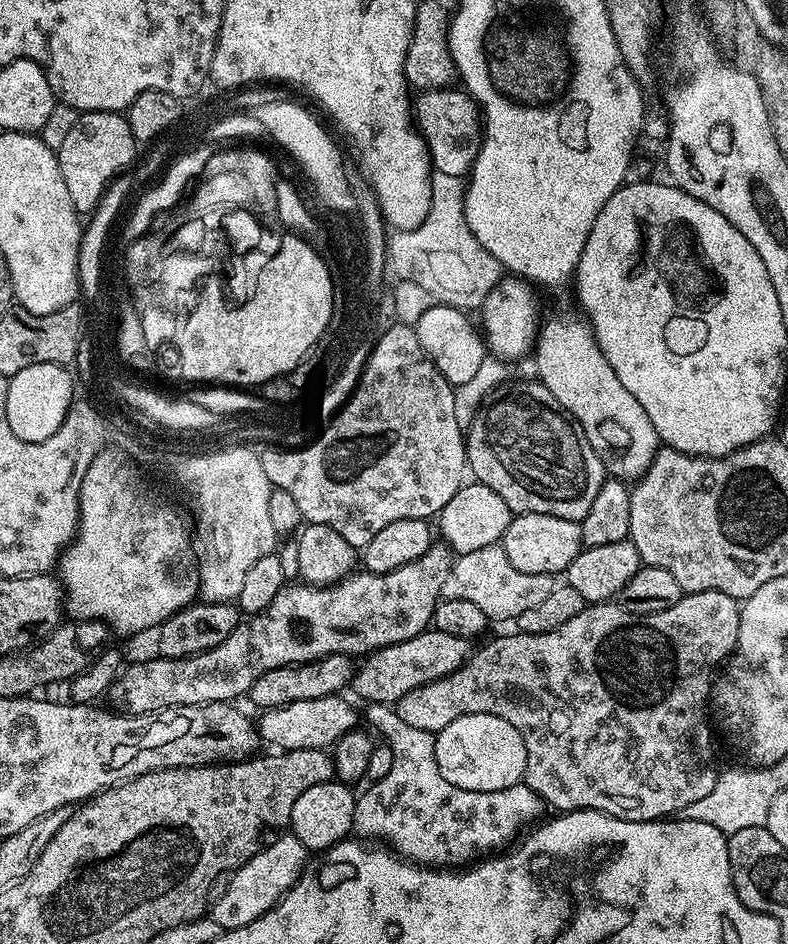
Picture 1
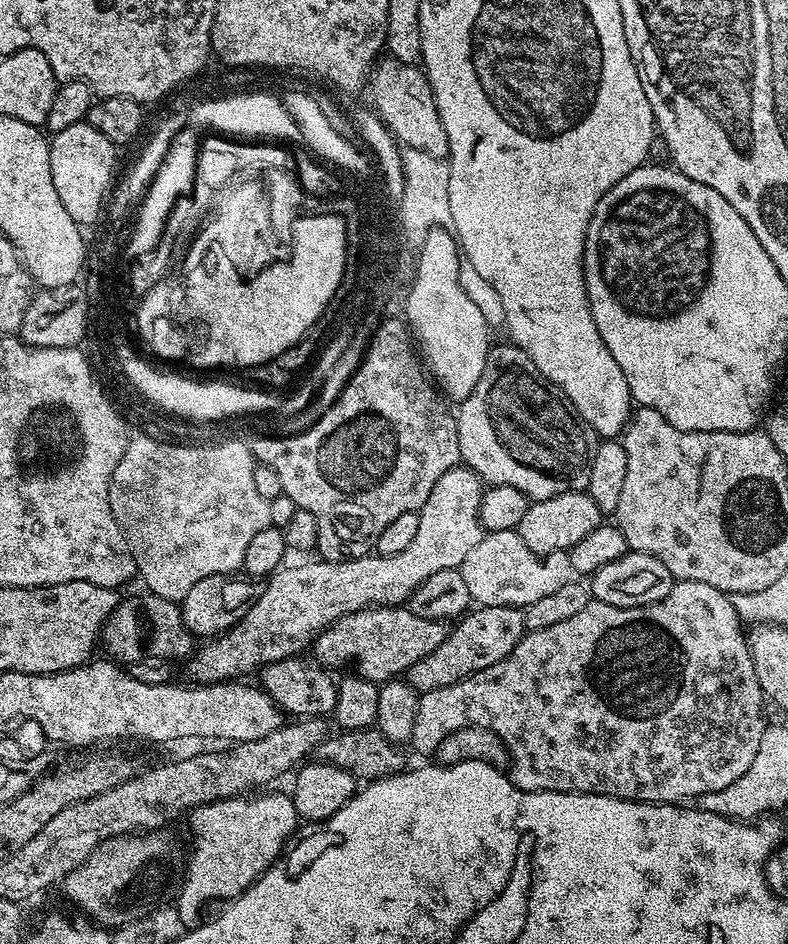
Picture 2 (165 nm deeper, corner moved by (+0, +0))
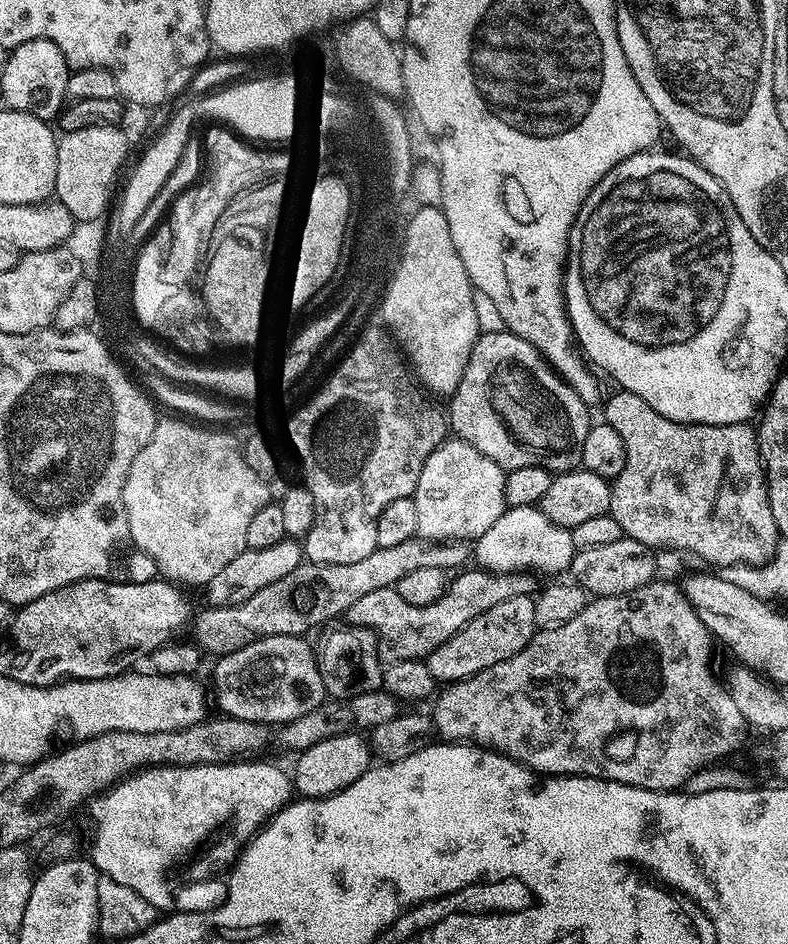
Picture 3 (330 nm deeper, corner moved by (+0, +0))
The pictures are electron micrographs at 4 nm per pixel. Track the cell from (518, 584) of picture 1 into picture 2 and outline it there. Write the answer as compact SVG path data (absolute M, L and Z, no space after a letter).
M502 530L488 532L466 554L459 567L462 582L470 590L473 601L480 606L514 606L525 609L538 598L547 598L553 590L573 583L574 573L567 552L551 552L540 556L526 542L522 542L519 531Z

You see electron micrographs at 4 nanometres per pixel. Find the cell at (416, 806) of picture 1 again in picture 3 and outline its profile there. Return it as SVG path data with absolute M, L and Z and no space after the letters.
M270 635L219 657L214 670L214 696L223 715L284 726L320 707L326 700L315 649L305 637Z

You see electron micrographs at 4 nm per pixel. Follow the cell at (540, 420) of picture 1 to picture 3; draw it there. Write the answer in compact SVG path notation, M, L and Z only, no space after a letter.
M507 330L502 332L481 332L480 337L474 342L474 350L470 350L470 362L466 362L466 370L462 374L462 382L458 382L458 390L454 390L454 394L447 401L447 404L446 416L450 421L451 431L459 439L470 442L470 446L474 446L482 454L486 454L486 458L498 462L500 468L511 470L522 466L542 466L548 472L559 474L581 467L582 442L586 442L586 434L590 427L590 419L588 420L589 405L585 404L582 398L578 398L575 390L553 370L551 364L544 359L542 353L534 345L526 342L526 338L518 338L513 332Z

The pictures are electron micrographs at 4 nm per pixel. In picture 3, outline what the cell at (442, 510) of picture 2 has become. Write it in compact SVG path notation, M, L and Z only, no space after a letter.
M445 438L426 458L422 474L418 474L418 486L414 493L418 530L424 540L473 541L498 518L502 518L506 502L506 472L498 462L486 458L470 442L459 438Z

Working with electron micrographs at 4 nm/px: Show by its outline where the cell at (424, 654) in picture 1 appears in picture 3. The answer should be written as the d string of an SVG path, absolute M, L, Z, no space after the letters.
M533 597L506 598L506 602L498 602L498 606L486 610L486 614L478 614L474 622L466 622L466 626L462 626L450 642L442 642L442 646L431 652L426 661L437 682L444 686L456 684L497 662L514 658L514 654L521 652L532 641L532 635L537 631Z

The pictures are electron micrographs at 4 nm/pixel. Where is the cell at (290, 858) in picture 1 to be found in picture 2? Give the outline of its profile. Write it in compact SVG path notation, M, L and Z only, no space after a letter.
M264 790L259 794L231 796L228 800L216 800L212 804L203 804L201 808L191 810L187 820L189 819L188 824L192 827L192 857L188 860L188 873L184 876L180 897L174 900L174 906L184 925L191 925L197 919L195 916L199 914L203 904L212 904L215 900L224 900L223 902L235 900L274 861L280 859L286 845L293 839L292 831L295 830L296 824L298 828L298 817L291 795L287 791L268 791L272 790Z

